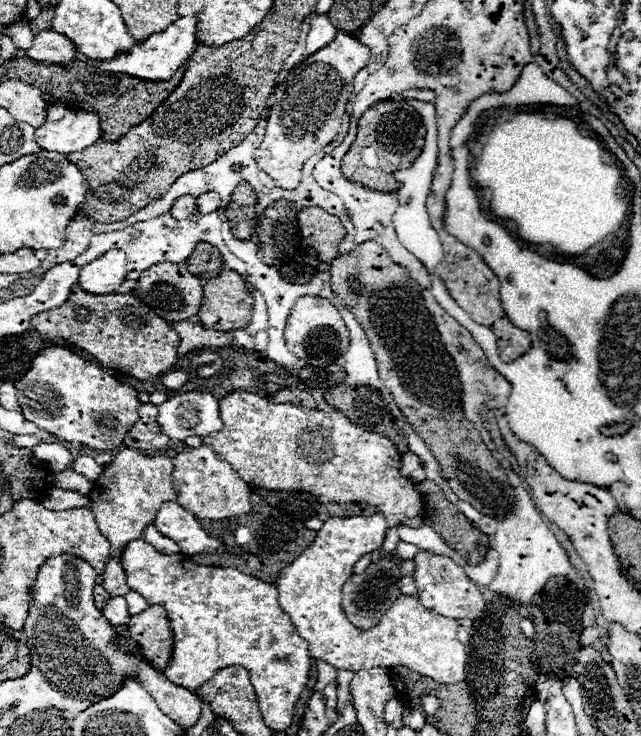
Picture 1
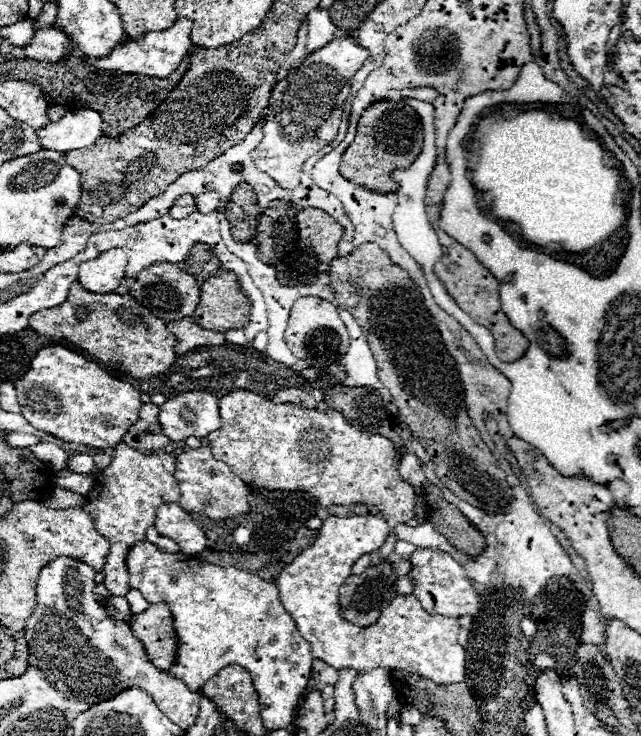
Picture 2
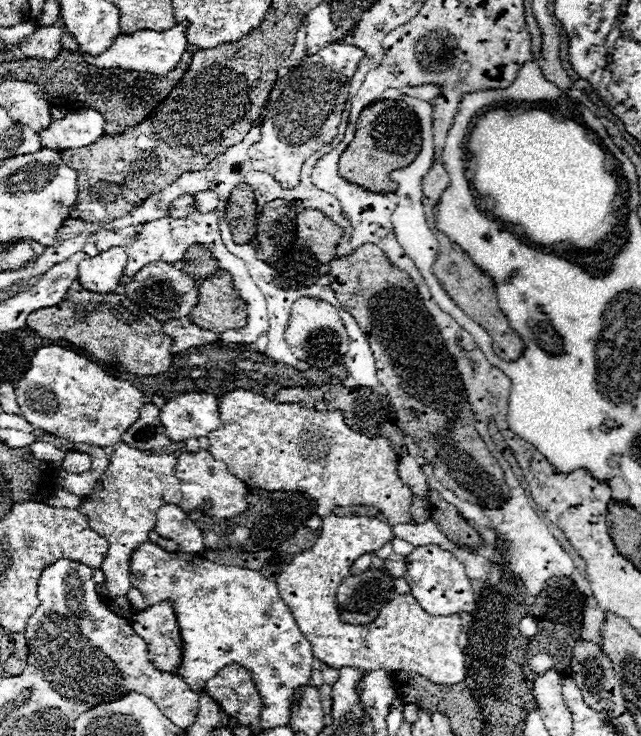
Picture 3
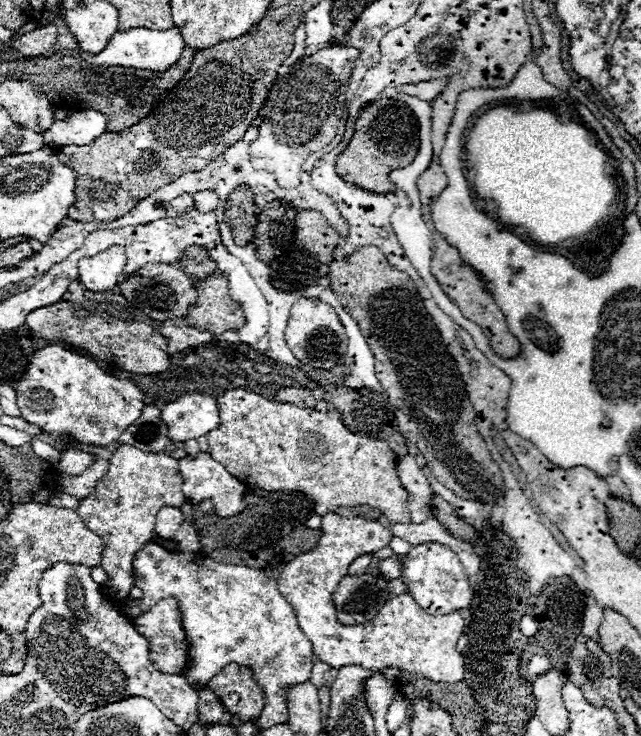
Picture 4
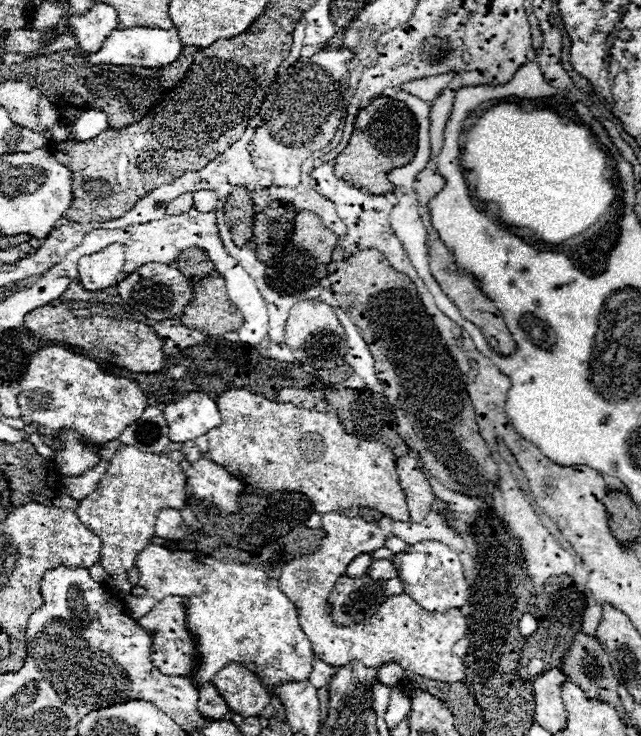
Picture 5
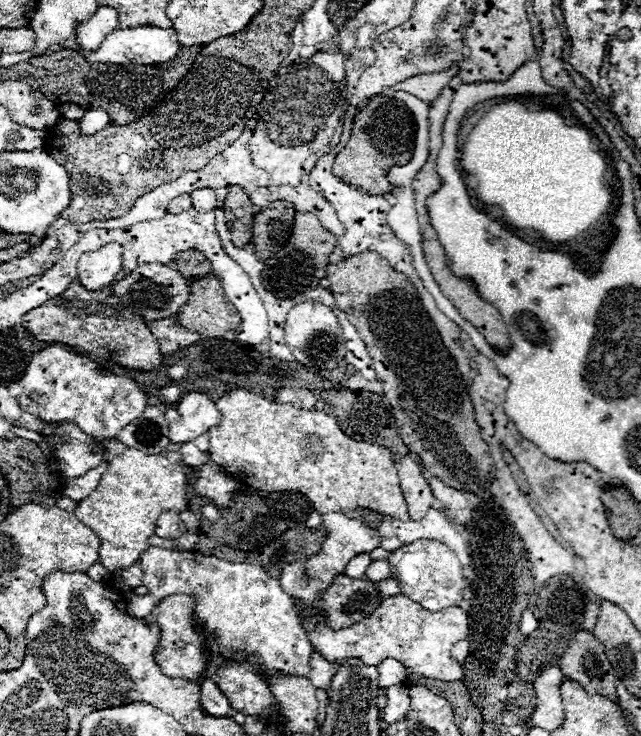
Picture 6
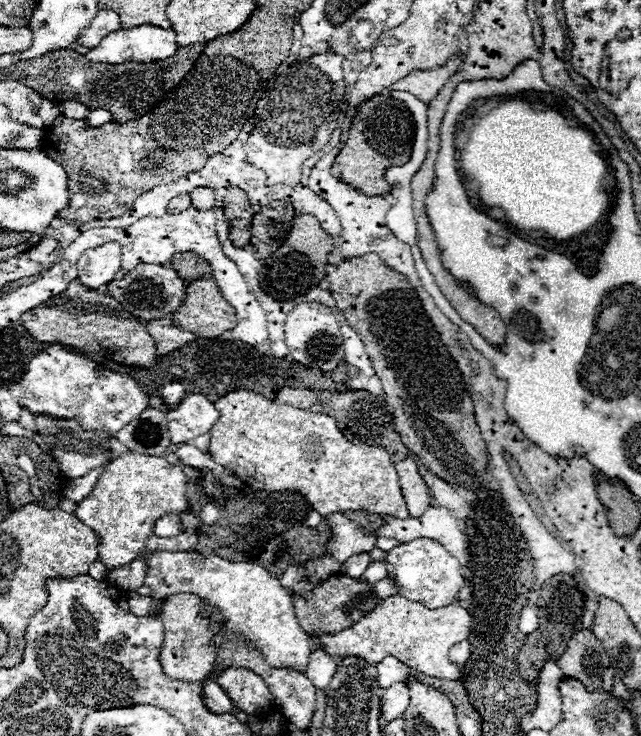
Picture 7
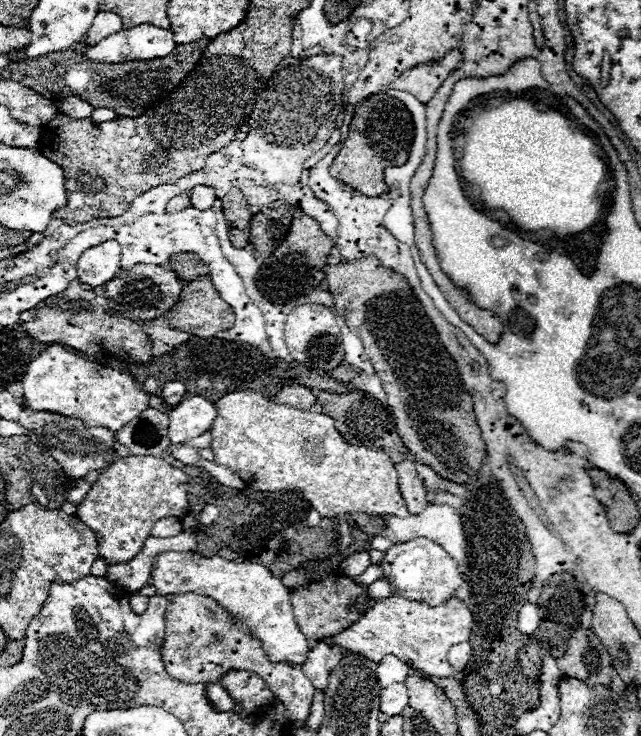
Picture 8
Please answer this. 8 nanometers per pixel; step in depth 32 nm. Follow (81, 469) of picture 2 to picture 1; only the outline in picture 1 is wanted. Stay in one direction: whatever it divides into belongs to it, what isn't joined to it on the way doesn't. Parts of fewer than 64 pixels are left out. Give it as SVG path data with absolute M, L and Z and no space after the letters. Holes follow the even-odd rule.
M78 456L72 464L72 470L78 474L84 474L92 482L102 474L102 468L96 464L96 460L92 456Z

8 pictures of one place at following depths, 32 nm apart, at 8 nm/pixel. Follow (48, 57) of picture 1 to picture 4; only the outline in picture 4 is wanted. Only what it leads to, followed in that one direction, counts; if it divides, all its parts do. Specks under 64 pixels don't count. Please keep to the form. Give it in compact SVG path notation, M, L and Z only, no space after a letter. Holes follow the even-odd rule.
M48 26L44 30L32 30L26 34L18 34L10 44L10 52L20 52L24 56L48 56L54 54L50 48L56 42L58 30L56 26Z

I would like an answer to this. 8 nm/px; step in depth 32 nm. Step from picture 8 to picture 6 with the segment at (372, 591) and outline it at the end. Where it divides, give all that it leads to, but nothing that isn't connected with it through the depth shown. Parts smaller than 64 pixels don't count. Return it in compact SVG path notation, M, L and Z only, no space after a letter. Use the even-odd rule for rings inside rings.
M396 578L380 580L376 586L378 586L382 598L388 598L388 596L396 596L396 594L400 594L400 584L396 584Z

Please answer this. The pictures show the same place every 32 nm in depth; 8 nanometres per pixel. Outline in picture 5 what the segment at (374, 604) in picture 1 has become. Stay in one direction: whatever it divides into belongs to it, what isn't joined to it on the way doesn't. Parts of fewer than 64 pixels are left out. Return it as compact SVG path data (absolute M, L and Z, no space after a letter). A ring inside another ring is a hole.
M368 574L362 578L340 576L328 592L332 620L338 626L352 626L370 618L384 600L382 582L374 582Z

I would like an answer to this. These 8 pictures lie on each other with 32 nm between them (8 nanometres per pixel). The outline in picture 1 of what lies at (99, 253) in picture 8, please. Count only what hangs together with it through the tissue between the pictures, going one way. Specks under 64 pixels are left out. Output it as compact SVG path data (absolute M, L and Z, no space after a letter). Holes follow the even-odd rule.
M118 248L104 252L100 258L80 268L78 284L88 294L114 294L126 278L126 254Z

